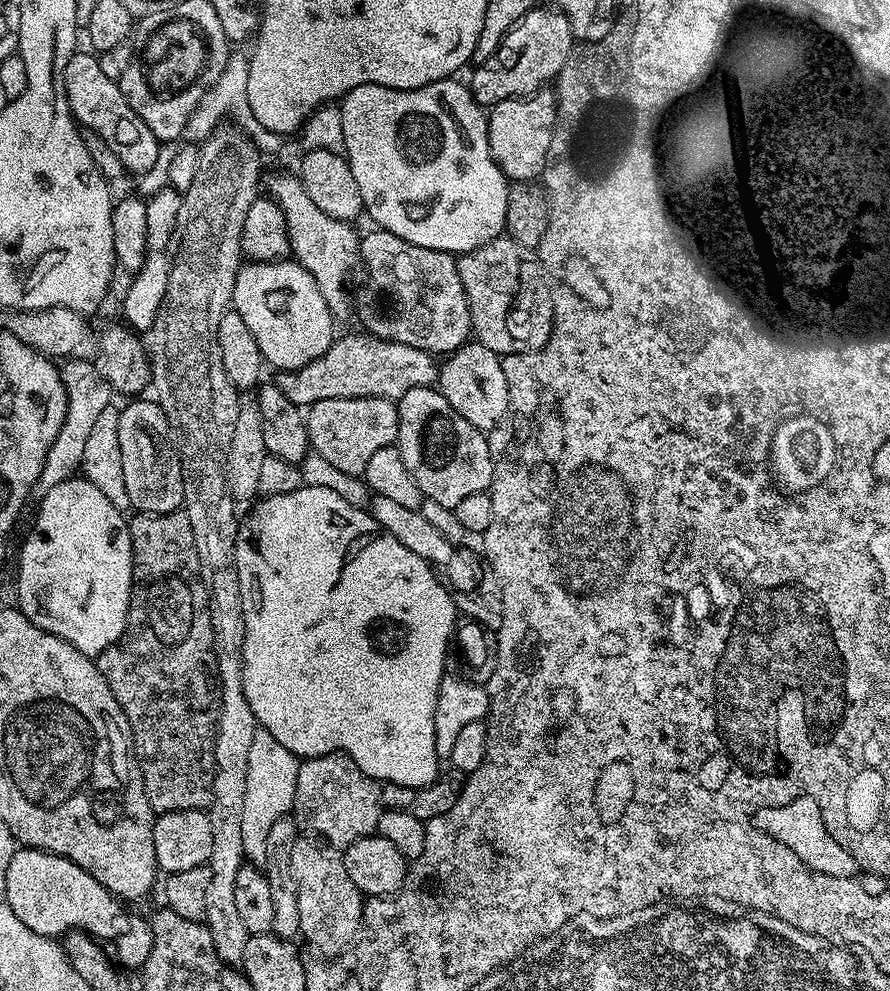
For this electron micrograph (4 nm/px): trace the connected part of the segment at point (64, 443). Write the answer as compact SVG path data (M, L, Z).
M84 358L67 359L61 367L64 389L67 392L67 414L63 420L58 438L47 451L46 462L43 463L42 474L32 488L32 496L42 498L54 486L65 484L77 475L80 469L83 451L86 450L87 436L95 420L111 405L112 391L109 384L101 376L93 361Z

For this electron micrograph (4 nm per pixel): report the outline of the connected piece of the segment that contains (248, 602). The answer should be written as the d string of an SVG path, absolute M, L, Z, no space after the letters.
M302 486L293 492L264 496L255 501L256 509L240 520L240 529L236 535L236 569L238 570L238 586L242 590L242 610L244 611L244 621L246 622L246 638L244 639L244 689L246 690L246 702L250 702L250 710L254 710L254 718L259 727L270 730L286 750L290 750L297 758L307 758L309 756L325 756L331 752L342 752L349 756L354 763L364 771L371 780L386 784L397 784L398 786L410 786L411 788L424 788L427 784L436 781L436 777L442 771L442 757L436 752L434 746L434 706L438 702L438 686L440 680L446 674L444 668L444 655L450 652L450 641L454 636L454 629L458 623L458 613L456 603L452 600L452 595L444 588L439 575L434 571L433 565L428 561L418 558L418 554L413 554L411 550L406 550L394 534L390 534L371 514L371 511L363 507L346 502L342 494L334 494L334 490L326 490L326 486Z

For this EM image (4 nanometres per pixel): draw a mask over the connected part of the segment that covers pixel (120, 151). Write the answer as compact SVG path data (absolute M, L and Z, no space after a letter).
M77 51L73 55L64 75L72 115L84 128L93 128L102 138L106 138L106 142L110 142L114 154L122 158L122 166L126 166L129 173L141 174L150 170L150 166L157 161L158 152L162 147L161 141L156 139L150 126L146 126L146 122L142 122L142 118L134 114L130 102L126 102L122 94L119 83L102 74L99 59L93 53L83 51Z

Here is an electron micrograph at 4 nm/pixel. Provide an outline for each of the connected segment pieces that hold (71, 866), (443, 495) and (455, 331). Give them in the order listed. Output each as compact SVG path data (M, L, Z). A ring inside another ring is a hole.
M17 847L10 858L10 866L6 866L6 890L2 896L10 906L10 910L14 910L14 914L18 914L22 926L30 926L30 930L43 936L58 938L73 930L86 932L101 942L116 940L121 936L128 943L120 948L121 961L119 960L119 963L121 965L129 964L136 970L143 969L146 958L152 949L151 923L145 917L143 920L142 917L127 912L124 909L127 907L117 897L107 892L93 876L86 874L86 870L82 870L82 866L70 862L70 858L62 858L58 854L50 854L46 850L37 848Z
M439 387L415 388L406 390L396 404L398 410L398 434L395 445L400 449L402 462L406 462L406 470L410 470L410 478L418 482L418 490L425 500L438 502L438 506L446 506L455 510L458 502L469 494L489 491L492 487L492 451L488 448L487 435L481 429L470 426L450 402L440 392Z
M398 238L398 246L388 248L388 256L378 262L378 276L370 264L372 272L364 276L364 285L360 293L354 296L354 312L360 315L364 323L363 331L380 340L402 342L406 346L414 346L418 350L426 350L433 354L451 354L463 344L469 343L472 332L470 306L466 302L466 290L462 286L462 278L458 278L457 257L451 252L430 250L426 246L414 246L414 242L406 242L406 238Z

